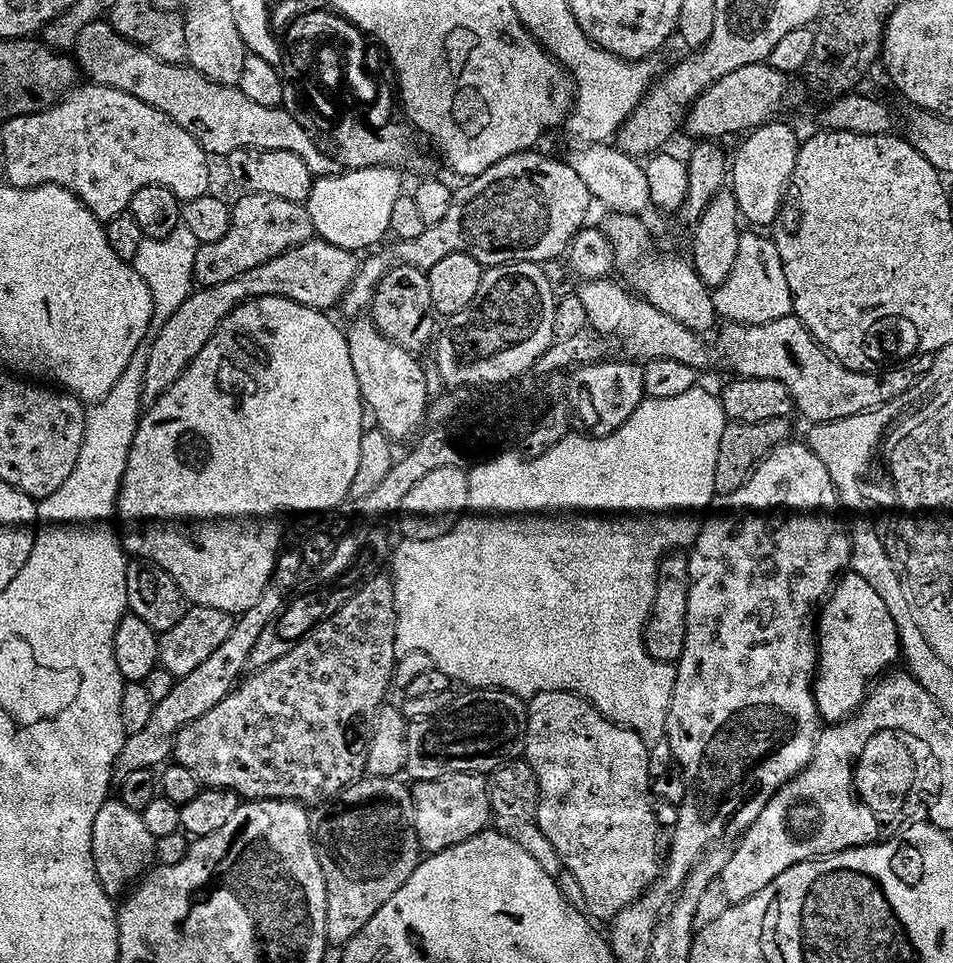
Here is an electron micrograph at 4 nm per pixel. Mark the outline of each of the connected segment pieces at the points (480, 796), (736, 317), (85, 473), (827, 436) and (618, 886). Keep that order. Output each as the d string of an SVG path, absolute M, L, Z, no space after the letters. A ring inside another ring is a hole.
M471 772L413 783L410 788L412 810L421 849L428 854L441 852L485 831L494 820L488 786L489 781L483 775Z
M748 234L741 235L736 262L739 265L738 270L732 271L730 278L726 278L724 283L724 288L727 290L717 291L714 296L716 315L721 321L730 319L733 312L732 320L728 320L733 325L754 328L770 322L778 322L782 318L793 315L792 291L786 282L780 249L771 239L751 240ZM729 290L736 300L732 300ZM744 292L749 296L749 300L740 300Z
M130 358L129 366L123 372L107 397L93 405L82 418L82 442L74 470L63 486L39 503L37 519L40 524L48 520L107 520L116 514L121 482L127 470L131 447L136 440L142 412L143 391L146 374L133 370L135 359Z
M901 399L891 400L890 403L884 404L881 408L876 408L872 412L863 412L854 418L839 420L833 424L813 424L810 431L813 436L806 440L813 454L830 470L832 481L836 488L850 487L850 482L854 479L854 472L862 470L867 466L868 459L871 458L872 452L878 446L882 433L890 430L890 426L903 419L904 405Z
M543 692L527 701L526 708L528 728L526 724L522 744L524 740L524 748L528 751L526 763L532 767L540 783L540 808L536 812L535 823L546 837L556 842L568 840L562 844L565 861L578 872L584 894L593 907L607 904L610 911L618 913L624 902L634 902L647 893L662 872L662 860L660 864L656 857L660 828L656 825L656 812L652 809L654 800L644 794L644 775L654 768L648 761L649 745L637 732L605 720L587 700L571 692Z

